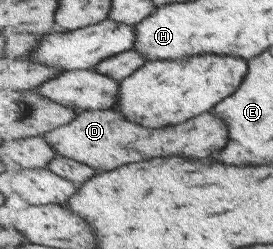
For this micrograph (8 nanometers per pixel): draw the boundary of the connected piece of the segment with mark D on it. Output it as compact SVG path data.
M115 106L103 110L81 111L72 123L47 132L45 139L55 148L57 155L89 164L101 172L159 155L187 155L201 159L209 157L215 149L223 149L229 143L229 127L223 118L211 111L203 112L178 125L147 129L139 123L131 123Z

